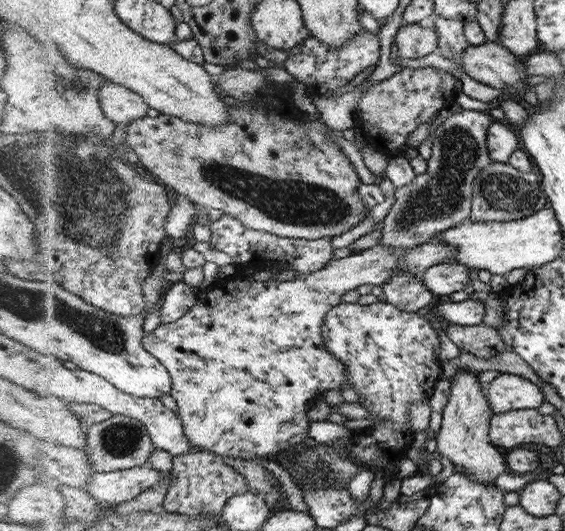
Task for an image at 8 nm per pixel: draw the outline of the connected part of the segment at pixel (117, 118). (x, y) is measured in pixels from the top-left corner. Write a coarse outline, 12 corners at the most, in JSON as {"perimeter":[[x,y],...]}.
{"perimeter":[[104,82],[100,99],[117,124],[148,115],[147,100],[132,88]]}

